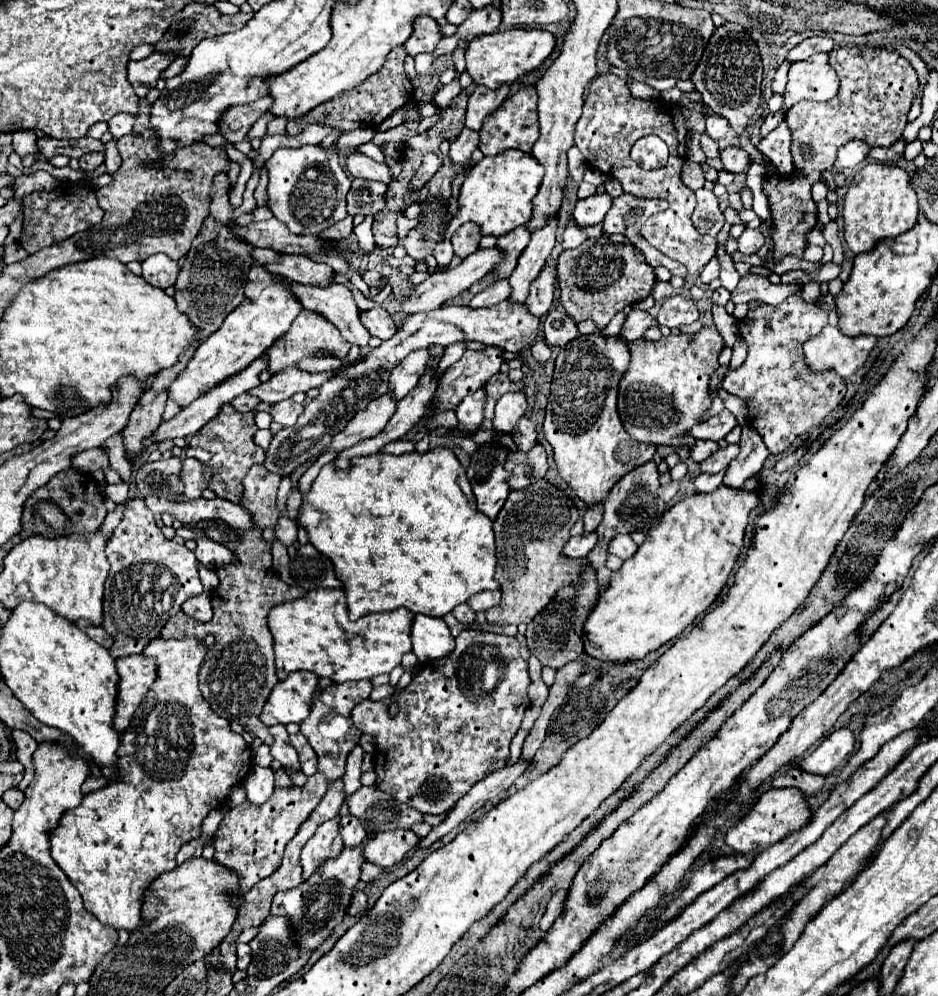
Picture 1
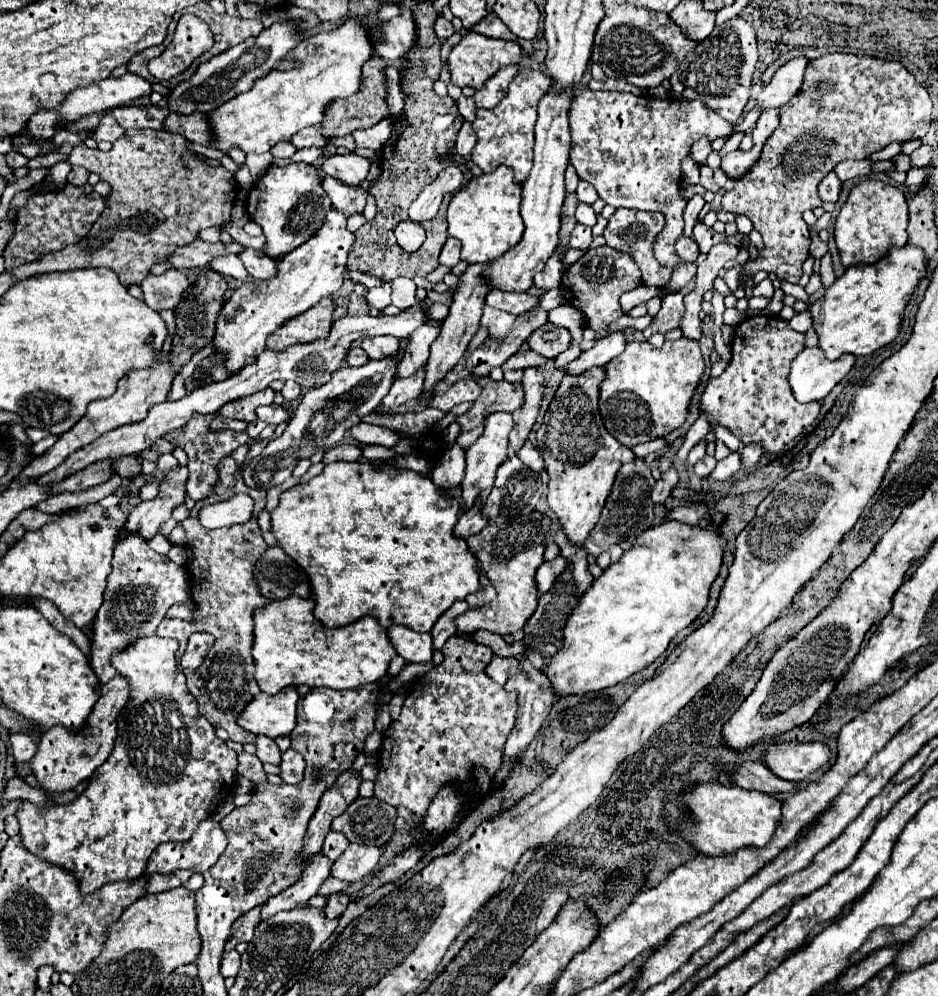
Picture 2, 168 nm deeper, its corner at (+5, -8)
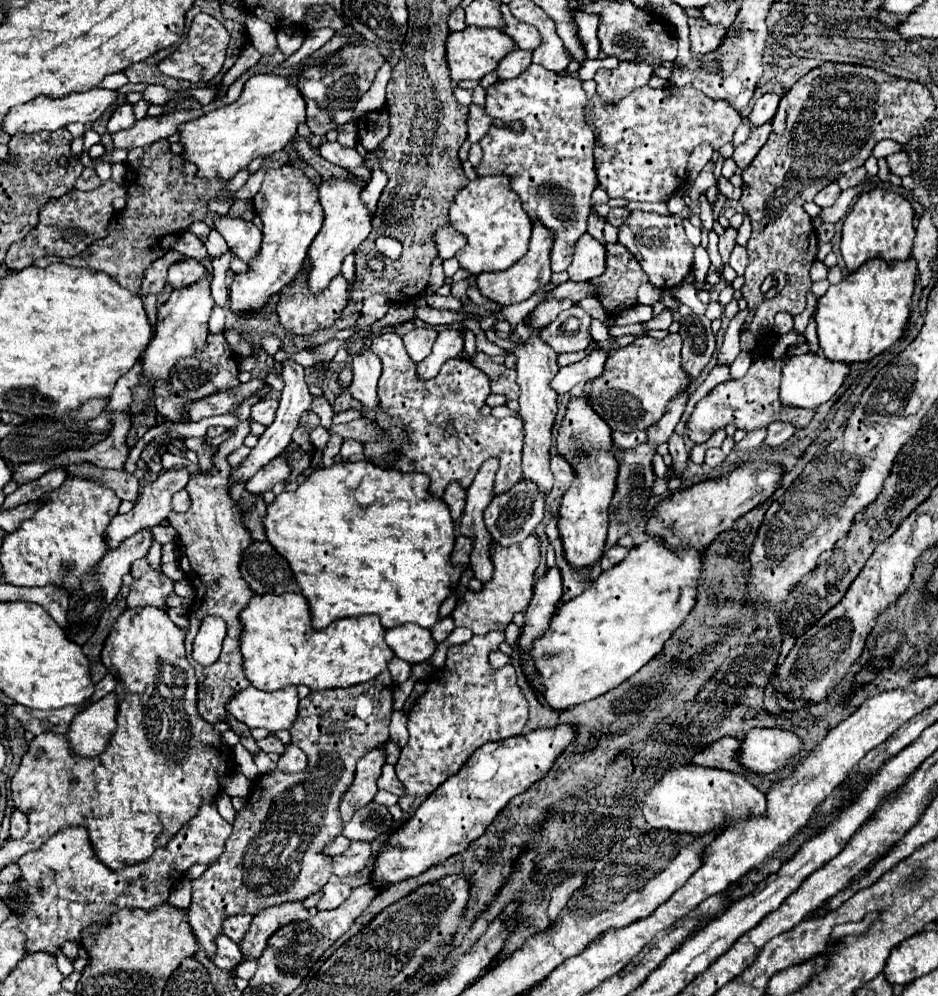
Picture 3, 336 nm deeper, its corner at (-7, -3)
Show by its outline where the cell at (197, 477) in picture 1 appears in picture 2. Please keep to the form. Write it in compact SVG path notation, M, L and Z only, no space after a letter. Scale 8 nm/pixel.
M178 465L162 477L158 497L146 503L140 503L134 511L130 511L126 521L126 531L138 531L146 539L152 539L160 525L170 519L172 511L184 503L186 499L186 477L188 471Z

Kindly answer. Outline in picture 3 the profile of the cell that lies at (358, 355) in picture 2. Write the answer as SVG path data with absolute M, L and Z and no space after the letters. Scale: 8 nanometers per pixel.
M364 350L362 354L352 358L352 370L354 370L354 378L350 384L350 392L356 400L360 400L366 408L376 408L376 384L382 372L382 364L380 358L376 354L372 354L370 350Z

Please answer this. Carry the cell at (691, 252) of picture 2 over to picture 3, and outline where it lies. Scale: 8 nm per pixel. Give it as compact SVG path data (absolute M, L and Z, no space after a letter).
M688 210L672 216L660 216L656 212L632 212L626 222L620 226L618 242L626 246L648 278L664 278L664 288L674 288L682 284L686 274L690 272L694 248L686 238L682 222L690 216Z

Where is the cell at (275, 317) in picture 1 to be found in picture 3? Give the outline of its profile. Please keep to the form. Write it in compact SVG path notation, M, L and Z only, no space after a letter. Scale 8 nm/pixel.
M360 176L328 178L328 180L320 182L318 196L320 196L320 204L324 208L324 224L308 250L308 256L312 258L312 270L308 272L308 288L312 288L312 292L324 290L330 284L330 280L340 274L340 264L342 264L344 256L352 254L360 246L360 242L368 238L368 234L372 230L372 226L370 226L372 214L360 198L360 192L366 188L368 182L370 180L360 178Z

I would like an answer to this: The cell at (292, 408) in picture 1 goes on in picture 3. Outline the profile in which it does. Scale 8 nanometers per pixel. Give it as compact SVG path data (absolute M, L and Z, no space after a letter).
M264 398L264 400L260 400L258 404L252 406L250 420L258 422L258 424L262 424L262 426L272 424L272 420L276 418L276 404L278 404L278 400L274 400L274 398Z

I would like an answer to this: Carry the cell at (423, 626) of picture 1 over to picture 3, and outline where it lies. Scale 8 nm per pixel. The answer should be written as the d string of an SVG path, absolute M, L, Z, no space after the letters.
M402 624L390 628L386 630L384 640L392 648L392 652L408 664L426 662L436 650L436 642L432 640L430 630L420 628L416 624Z

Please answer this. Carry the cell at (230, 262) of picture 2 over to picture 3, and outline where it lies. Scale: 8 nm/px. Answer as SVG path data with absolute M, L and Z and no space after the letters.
M212 230L208 234L208 240L206 242L208 242L208 256L212 256L212 258L222 256L222 254L228 252L228 244L224 244L224 238L216 230Z

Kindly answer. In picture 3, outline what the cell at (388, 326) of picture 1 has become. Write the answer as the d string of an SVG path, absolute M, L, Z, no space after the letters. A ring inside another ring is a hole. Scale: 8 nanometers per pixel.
M384 332L372 338L370 350L382 360L384 366L378 384L378 406L374 410L366 410L364 404L358 404L358 400L344 390L334 398L332 410L334 414L358 410L364 418L376 422L384 430L386 440L364 442L364 456L372 460L374 466L400 472L422 472L430 478L428 492L434 496L442 496L446 486L452 482L458 482L462 488L470 488L480 464L488 458L500 460L492 496L512 490L522 480L522 422L514 416L500 420L480 414L480 408L490 394L490 380L482 370L472 366L466 358L452 358L432 380L420 380L416 364L404 352L402 336L396 332ZM388 456L394 456L394 460L384 462Z

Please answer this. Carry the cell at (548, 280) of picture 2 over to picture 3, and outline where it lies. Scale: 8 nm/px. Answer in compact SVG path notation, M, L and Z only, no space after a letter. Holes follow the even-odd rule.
M532 64L528 70L524 70L518 78L514 78L514 80L498 80L496 84L492 84L490 88L486 88L486 112L494 118L494 122L496 124L492 124L490 126L490 130L480 138L480 146L482 146L482 152L484 152L484 156L482 156L482 160L480 160L480 164L478 166L474 166L474 170L476 170L476 174L478 176L490 176L490 174L504 174L504 176L508 176L510 178L510 190L512 192L516 192L518 196L520 196L520 200L522 200L522 208L524 208L524 212L528 214L528 218L532 220L532 222L536 222L536 220L540 220L542 222L542 226L544 228L548 228L548 230L552 230L552 252L550 252L550 262L552 262L552 272L562 272L562 270L566 270L568 266L570 266L570 262L572 262L572 256L574 256L574 244L576 244L576 240L586 232L586 222L588 222L588 214L590 214L590 194L592 194L592 190L598 186L598 180L596 180L596 172L594 172L594 156L592 156L592 150L594 150L594 134L592 134L592 130L584 124L586 120L584 120L584 104L586 104L588 100L586 100L586 94L584 94L584 90L582 90L582 82L576 78L576 76L564 76L564 78L560 78L558 74L554 74L554 72L550 72L550 70L546 70L546 68L542 68L542 66L538 66L538 64ZM510 122L520 122L522 124L522 132L516 132L516 130L512 130L510 128Z

